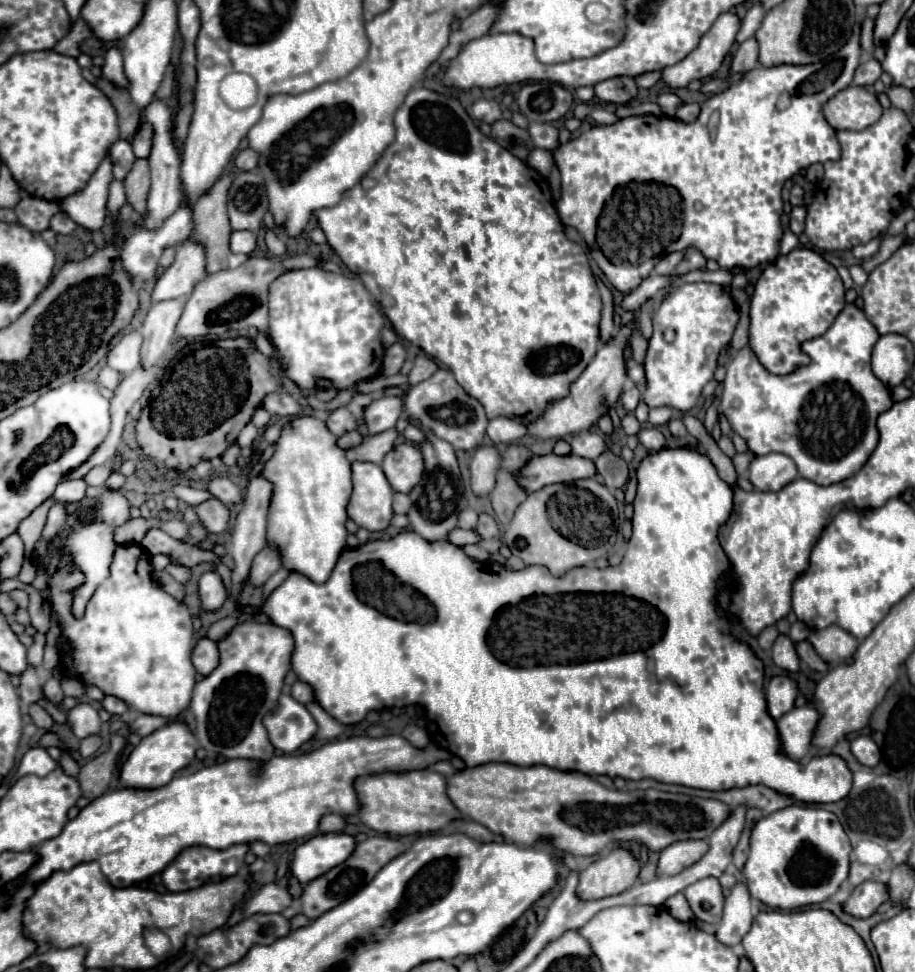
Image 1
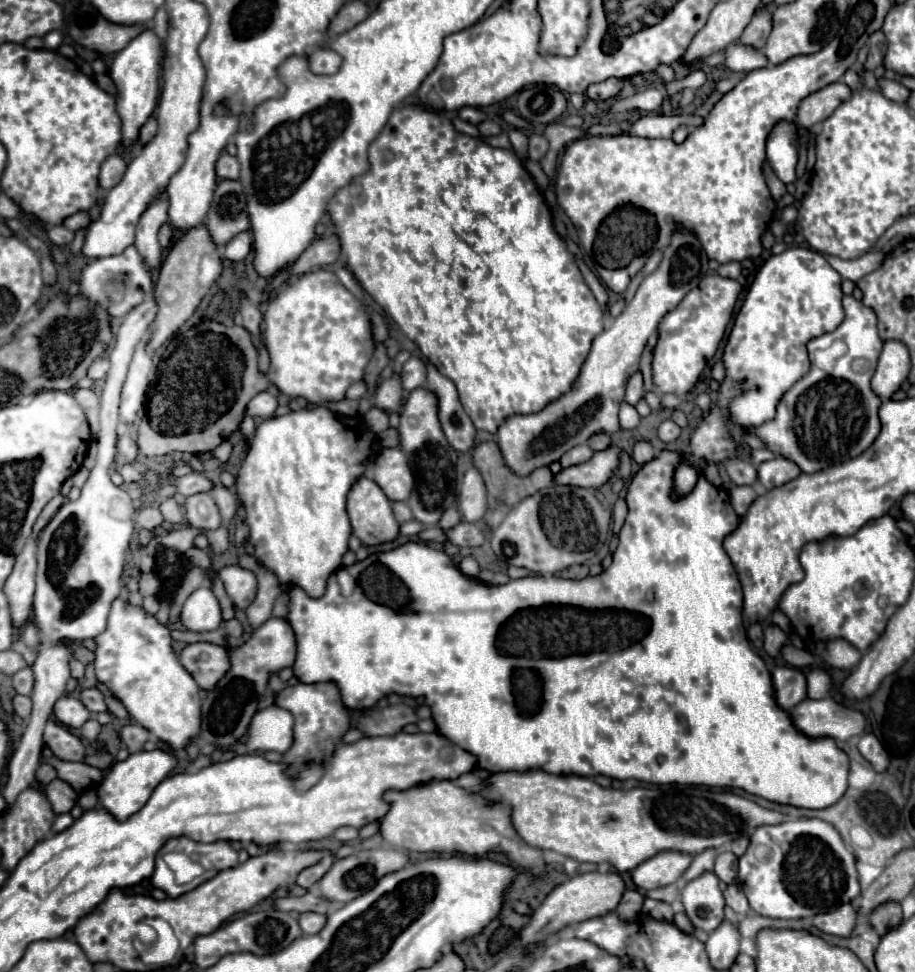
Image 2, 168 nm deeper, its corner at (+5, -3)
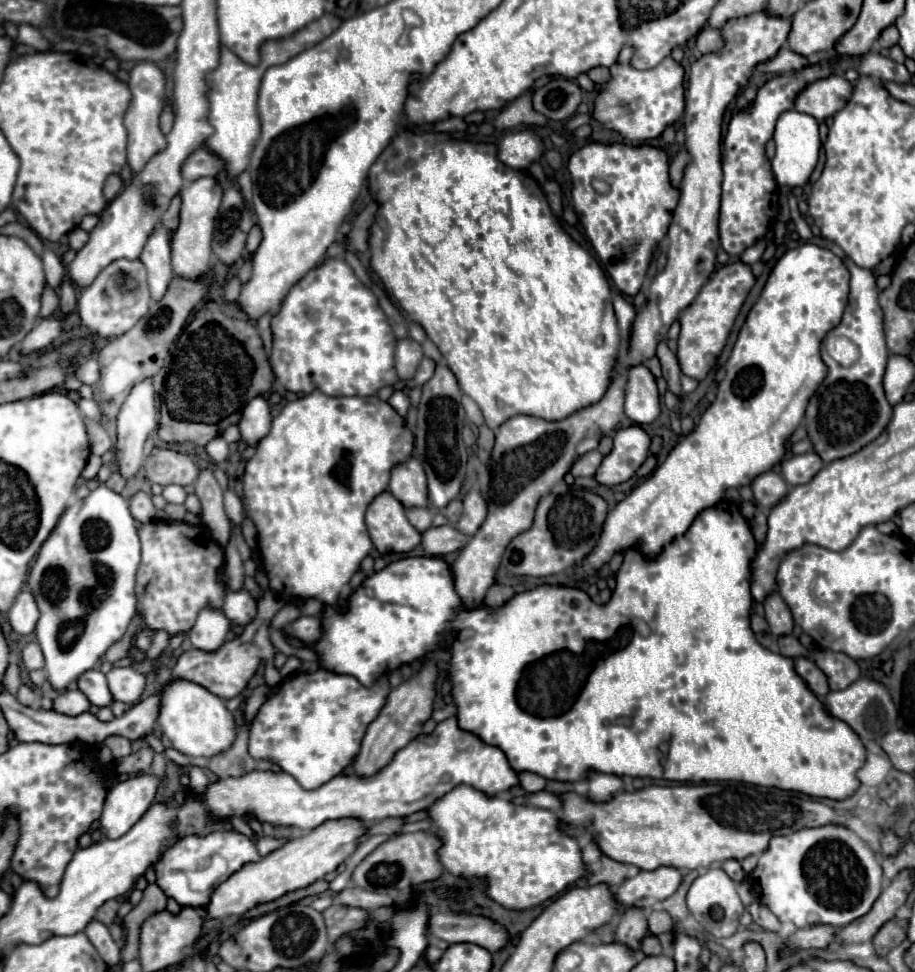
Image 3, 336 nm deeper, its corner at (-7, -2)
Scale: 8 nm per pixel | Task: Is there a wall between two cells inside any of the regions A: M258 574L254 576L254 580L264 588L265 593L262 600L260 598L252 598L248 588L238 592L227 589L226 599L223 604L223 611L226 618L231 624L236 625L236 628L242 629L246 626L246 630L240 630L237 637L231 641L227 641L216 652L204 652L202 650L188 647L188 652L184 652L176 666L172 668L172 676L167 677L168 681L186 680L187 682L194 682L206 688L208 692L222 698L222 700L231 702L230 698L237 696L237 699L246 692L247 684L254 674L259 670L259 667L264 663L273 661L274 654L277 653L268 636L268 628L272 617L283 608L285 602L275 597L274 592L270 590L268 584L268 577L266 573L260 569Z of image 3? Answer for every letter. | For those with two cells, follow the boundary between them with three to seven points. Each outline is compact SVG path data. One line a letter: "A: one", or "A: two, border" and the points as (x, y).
A: two, border (257, 600), (255, 617), (246, 626)

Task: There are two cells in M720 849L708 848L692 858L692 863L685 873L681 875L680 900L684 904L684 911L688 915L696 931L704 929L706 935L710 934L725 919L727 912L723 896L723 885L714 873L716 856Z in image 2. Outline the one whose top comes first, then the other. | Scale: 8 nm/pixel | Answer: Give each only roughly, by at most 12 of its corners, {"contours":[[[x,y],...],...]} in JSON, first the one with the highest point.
{"contours":[[[708,848],[692,858],[680,883],[714,873],[720,849]],[[715,873],[682,883],[679,898],[698,932],[725,919]]]}

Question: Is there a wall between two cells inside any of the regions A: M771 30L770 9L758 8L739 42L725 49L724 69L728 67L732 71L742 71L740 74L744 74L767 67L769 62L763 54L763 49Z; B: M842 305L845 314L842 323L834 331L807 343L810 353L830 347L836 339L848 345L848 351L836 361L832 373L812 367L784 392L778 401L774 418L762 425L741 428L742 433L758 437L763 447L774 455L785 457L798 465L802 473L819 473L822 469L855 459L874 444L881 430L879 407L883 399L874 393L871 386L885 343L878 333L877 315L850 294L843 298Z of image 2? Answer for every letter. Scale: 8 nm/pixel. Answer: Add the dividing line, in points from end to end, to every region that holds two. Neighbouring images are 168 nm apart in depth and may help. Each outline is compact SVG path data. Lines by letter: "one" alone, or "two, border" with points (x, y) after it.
A: two, border (738, 42), (746, 46), (753, 46), (762, 52)
B: one

